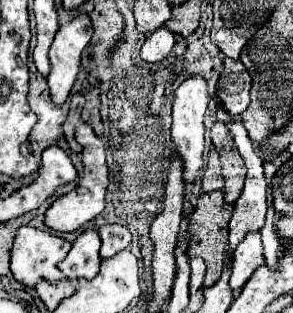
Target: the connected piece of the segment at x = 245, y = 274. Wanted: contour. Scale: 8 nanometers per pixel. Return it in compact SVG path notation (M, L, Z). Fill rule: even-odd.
M256 232L256 234L248 234L248 238L244 238L244 242L240 242L240 246L234 250L230 288L234 292L242 290L242 286L250 280L250 276L260 266L264 266L264 254L262 254L260 232Z

